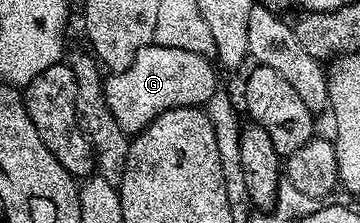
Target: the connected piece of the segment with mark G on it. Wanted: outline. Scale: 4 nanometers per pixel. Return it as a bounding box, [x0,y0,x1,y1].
[103,41,218,133]

